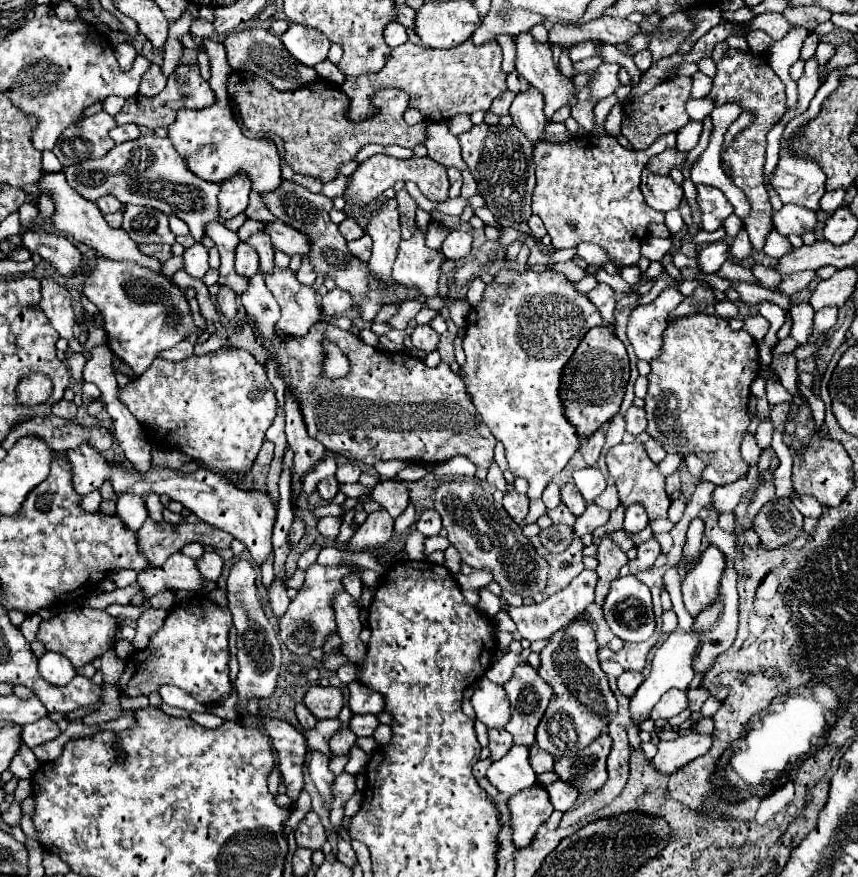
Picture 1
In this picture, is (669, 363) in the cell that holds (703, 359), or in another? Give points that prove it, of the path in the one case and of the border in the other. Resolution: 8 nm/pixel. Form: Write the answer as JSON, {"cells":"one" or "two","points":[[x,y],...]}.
{"cells":"one","points":[[685,355]]}

